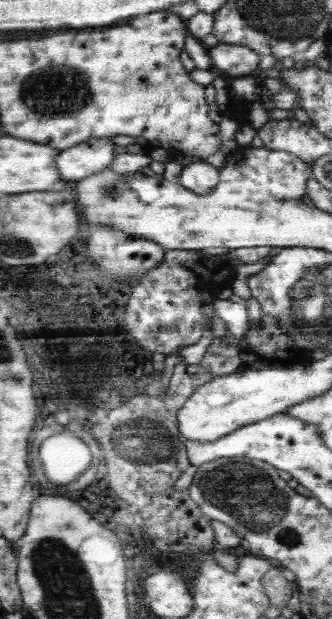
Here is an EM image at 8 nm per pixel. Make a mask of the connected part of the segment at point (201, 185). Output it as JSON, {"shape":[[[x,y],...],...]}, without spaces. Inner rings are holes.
{"shape":[[[201,159],[183,167],[179,182],[197,194],[208,194],[217,187],[219,180],[219,168]]]}

